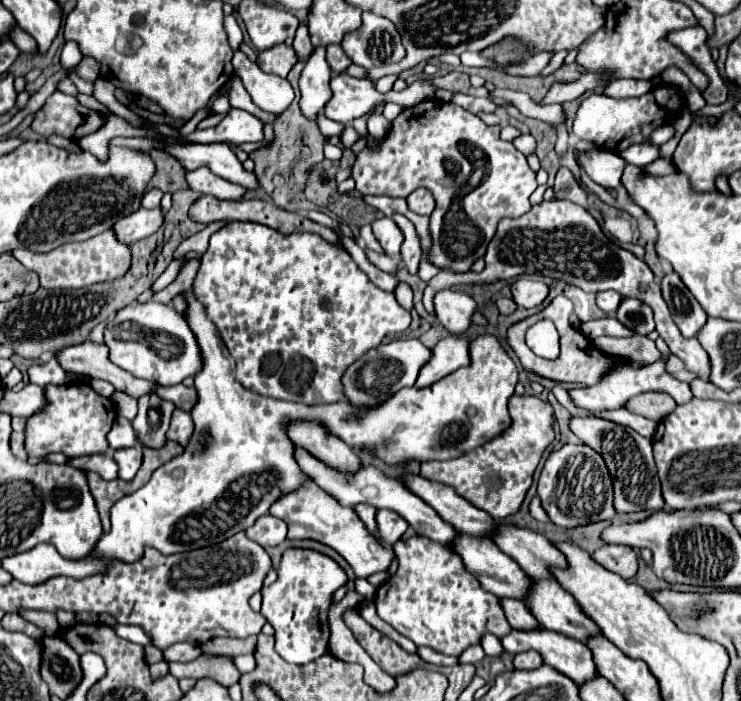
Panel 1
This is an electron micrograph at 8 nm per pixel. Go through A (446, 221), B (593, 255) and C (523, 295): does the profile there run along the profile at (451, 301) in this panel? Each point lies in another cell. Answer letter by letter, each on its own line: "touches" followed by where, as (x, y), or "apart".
A: apart
B: touches (433, 299)
C: apart

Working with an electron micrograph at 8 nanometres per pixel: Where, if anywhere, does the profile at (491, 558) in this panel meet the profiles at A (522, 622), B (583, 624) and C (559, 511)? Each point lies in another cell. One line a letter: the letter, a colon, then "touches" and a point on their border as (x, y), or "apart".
A: touches (514, 599)
B: touches (529, 590)
C: apart

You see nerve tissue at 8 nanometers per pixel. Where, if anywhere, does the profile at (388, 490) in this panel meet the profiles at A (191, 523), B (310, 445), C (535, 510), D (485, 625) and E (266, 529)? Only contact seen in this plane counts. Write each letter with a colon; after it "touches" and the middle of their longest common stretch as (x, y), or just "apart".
A: touches (301, 466)
B: touches (325, 463)
C: apart
D: touches (434, 541)
E: apart

